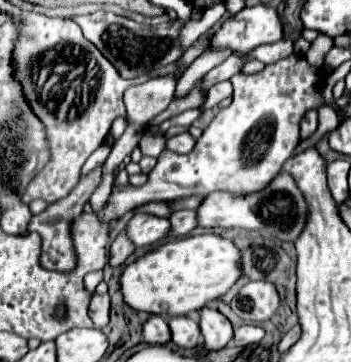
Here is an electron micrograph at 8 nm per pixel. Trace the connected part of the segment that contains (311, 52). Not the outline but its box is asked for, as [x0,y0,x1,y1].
[306,35,333,69]

